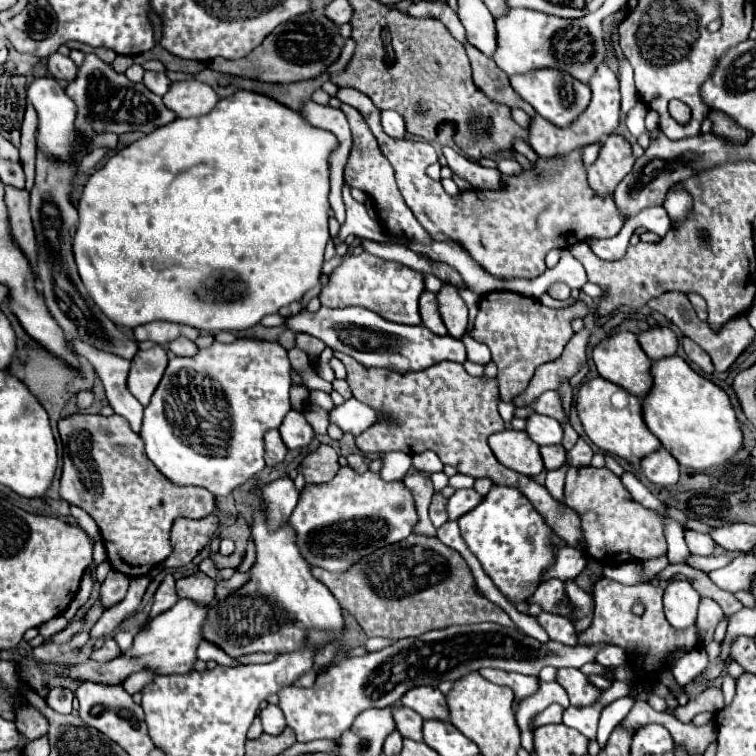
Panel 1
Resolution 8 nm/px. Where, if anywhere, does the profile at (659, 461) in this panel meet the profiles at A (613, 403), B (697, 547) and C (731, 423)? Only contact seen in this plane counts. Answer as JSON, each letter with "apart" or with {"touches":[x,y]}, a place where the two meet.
{"A":{"touches":[650,452]},"B":"apart","C":{"touches":[672,456]}}

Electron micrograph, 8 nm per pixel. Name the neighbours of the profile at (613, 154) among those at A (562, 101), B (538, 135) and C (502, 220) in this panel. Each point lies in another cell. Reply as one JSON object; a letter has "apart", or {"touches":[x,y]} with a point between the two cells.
{"A":"apart","B":{"touches":[608,135]},"C":{"touches":[593,188]}}

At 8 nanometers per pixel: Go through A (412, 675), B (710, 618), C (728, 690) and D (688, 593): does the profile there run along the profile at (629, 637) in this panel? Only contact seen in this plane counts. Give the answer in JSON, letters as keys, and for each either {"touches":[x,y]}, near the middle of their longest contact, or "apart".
{"A":{"touches":[593,643]},"B":{"touches":[697,634]},"C":"apart","D":{"touches":[666,617]}}

